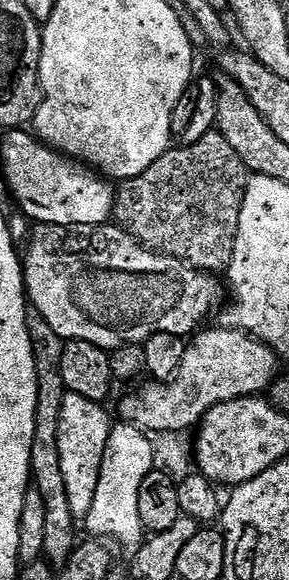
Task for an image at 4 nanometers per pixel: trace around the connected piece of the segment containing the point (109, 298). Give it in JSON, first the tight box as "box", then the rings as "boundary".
{"box":[23,223,221,349],"boundary":[[[39,223],[32,228],[27,246],[29,248],[26,251],[24,248],[23,251],[23,270],[28,302],[31,304],[32,310],[38,311],[43,317],[43,321],[47,321],[47,325],[51,325],[51,329],[55,329],[55,333],[59,333],[59,337],[66,341],[70,339],[91,341],[91,345],[112,349],[114,347],[126,347],[128,343],[144,344],[145,340],[150,339],[155,333],[175,333],[182,337],[189,337],[204,324],[201,322],[208,317],[209,310],[221,299],[221,287],[213,280],[216,278],[212,274],[196,271],[194,267],[187,266],[186,263],[175,257],[167,257],[157,251],[152,251],[149,247],[144,247],[142,243],[138,243],[137,240],[129,236],[123,228],[116,225],[99,227],[95,225],[71,225],[64,227],[63,225]]]}

